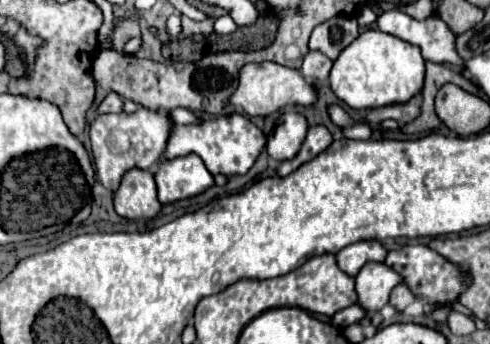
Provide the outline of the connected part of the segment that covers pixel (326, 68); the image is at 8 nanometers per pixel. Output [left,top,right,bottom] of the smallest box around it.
[301,51,333,80]

